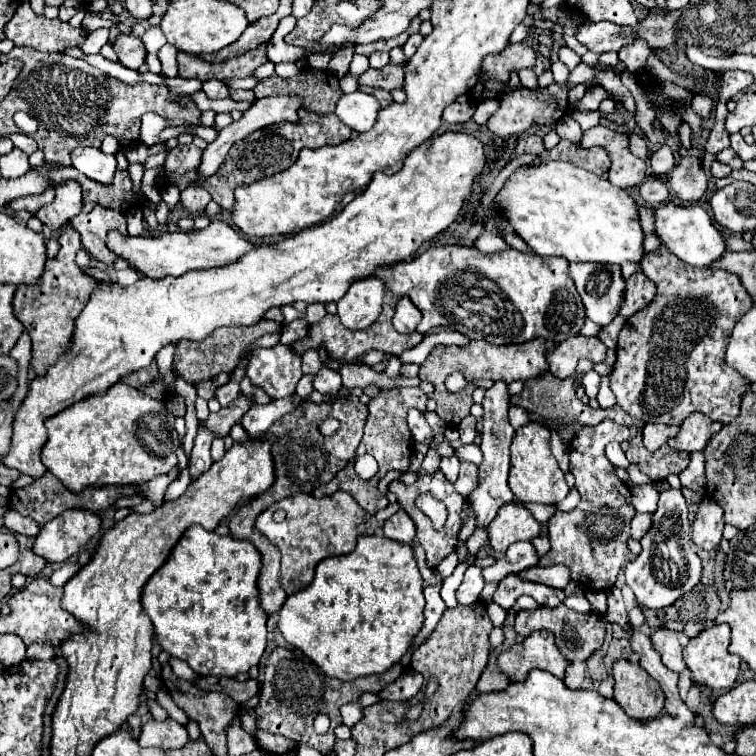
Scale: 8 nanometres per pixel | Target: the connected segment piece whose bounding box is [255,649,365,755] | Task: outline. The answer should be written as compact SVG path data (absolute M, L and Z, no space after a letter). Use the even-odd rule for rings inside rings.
M275 649L265 663L265 681L263 681L261 693L259 693L261 701L255 707L257 727L267 733L279 733L297 745L309 745L309 747L317 749L321 755L329 755L335 745L333 729L335 729L335 725L341 723L339 707L345 703L357 701L363 691L365 689L361 689L357 685L357 681L343 683L343 681L327 677L299 649ZM319 713L325 713L331 719L331 727L325 735L317 735L313 731L313 719ZM309 721L311 721L311 737L303 737Z

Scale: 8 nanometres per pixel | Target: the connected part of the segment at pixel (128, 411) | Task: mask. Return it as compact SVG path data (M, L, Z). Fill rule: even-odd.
M115 383L103 395L81 399L45 421L49 439L41 451L41 461L75 493L87 485L105 487L151 481L177 465L175 449L179 447L173 421L159 421L157 415L167 415L163 403L125 383Z

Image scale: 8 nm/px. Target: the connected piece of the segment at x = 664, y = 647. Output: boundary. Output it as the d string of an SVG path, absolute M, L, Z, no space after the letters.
M661 627L651 635L651 639L653 639L653 647L659 651L663 663L669 669L673 669L673 671L683 671L685 669L685 661L681 657L683 647L689 643L689 637L685 633Z

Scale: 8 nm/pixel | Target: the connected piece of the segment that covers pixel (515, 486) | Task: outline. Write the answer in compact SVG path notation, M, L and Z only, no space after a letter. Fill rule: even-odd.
M527 423L515 431L511 443L511 471L509 471L509 487L515 493L519 503L545 503L553 505L567 497L569 485L565 483L563 471L559 469L555 457L549 449L551 431L541 423Z

